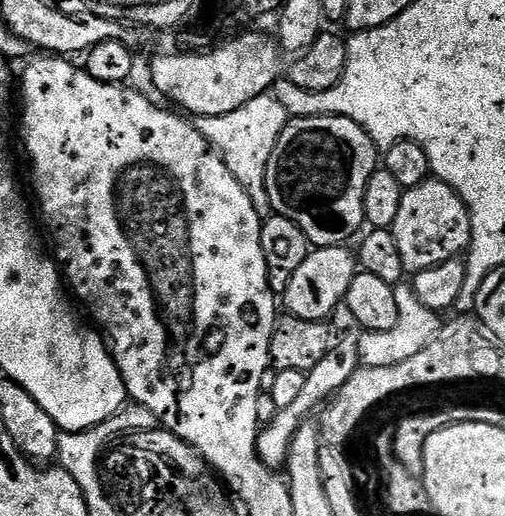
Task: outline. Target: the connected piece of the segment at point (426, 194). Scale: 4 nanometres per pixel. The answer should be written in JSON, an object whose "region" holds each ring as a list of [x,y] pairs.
{"region":[[[433,177],[426,179],[420,185],[407,187],[403,190],[400,209],[396,212],[396,221],[389,228],[392,237],[396,237],[396,249],[404,260],[406,275],[413,277],[422,271],[432,269],[436,265],[446,263],[450,259],[465,256],[470,249],[472,237],[472,221],[464,201],[446,184],[443,179]]]}

